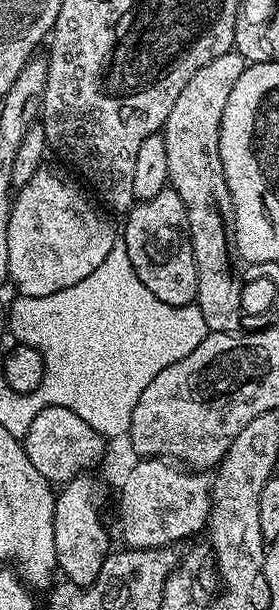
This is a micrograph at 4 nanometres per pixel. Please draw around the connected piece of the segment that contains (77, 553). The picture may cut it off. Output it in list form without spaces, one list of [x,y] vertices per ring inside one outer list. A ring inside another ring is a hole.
[[[91,474],[74,476],[58,489],[53,514],[53,538],[55,539],[55,562],[72,584],[86,586],[92,584],[101,574],[101,566],[112,551],[113,545],[107,541],[107,528],[99,513],[99,484]]]

